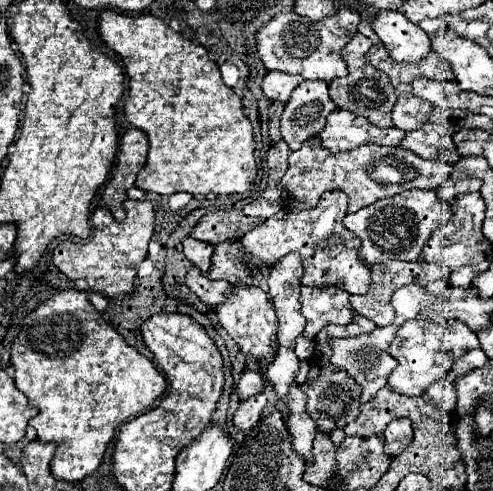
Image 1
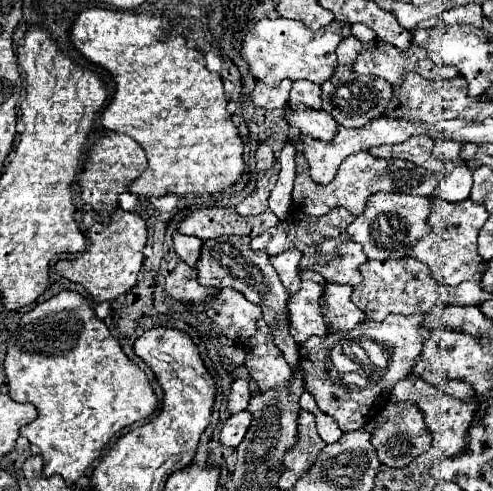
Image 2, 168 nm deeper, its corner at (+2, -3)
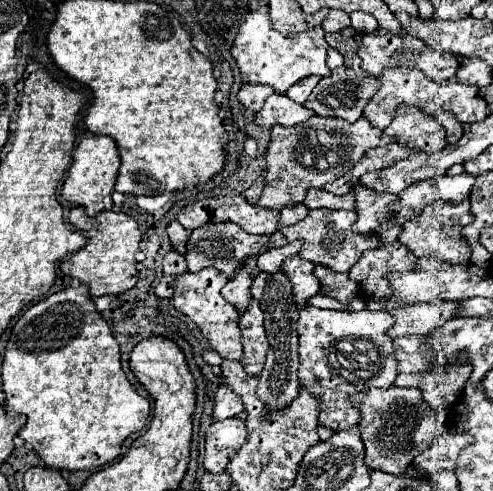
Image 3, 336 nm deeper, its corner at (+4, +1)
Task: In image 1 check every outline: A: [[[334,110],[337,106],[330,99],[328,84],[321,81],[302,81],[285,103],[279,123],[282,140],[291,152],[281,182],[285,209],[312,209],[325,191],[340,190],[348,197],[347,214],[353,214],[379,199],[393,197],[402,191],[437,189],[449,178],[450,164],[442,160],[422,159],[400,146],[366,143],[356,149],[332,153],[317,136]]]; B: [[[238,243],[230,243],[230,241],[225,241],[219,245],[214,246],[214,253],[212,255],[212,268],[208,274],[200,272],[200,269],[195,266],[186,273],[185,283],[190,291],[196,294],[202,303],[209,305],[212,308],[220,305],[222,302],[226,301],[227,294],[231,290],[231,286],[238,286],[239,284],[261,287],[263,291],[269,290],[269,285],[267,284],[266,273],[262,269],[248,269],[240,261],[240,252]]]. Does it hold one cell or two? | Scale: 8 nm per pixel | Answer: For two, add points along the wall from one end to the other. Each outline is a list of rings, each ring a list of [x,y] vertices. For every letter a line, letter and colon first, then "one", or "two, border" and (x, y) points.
A: two, border (316, 136), (310, 136), (297, 149), (291, 152)
B: two, border (206, 276), (213, 279), (226, 280), (231, 285)

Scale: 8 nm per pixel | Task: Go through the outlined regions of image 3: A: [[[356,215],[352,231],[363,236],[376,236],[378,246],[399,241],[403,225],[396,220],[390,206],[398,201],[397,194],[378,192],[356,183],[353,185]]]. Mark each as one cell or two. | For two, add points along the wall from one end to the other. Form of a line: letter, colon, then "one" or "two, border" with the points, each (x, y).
A: one

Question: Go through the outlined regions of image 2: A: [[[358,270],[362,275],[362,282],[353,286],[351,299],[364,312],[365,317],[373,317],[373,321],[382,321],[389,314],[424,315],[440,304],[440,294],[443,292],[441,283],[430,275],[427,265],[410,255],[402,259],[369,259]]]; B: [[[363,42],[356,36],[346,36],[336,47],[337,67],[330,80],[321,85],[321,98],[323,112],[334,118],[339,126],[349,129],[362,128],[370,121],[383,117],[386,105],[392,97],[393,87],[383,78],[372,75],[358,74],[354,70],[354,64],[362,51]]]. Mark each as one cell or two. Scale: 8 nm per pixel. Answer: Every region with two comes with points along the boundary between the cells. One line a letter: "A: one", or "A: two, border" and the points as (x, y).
A: one
B: one

